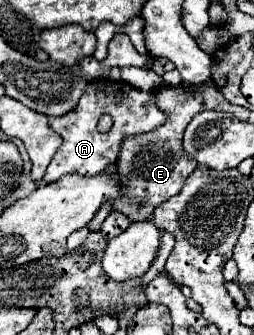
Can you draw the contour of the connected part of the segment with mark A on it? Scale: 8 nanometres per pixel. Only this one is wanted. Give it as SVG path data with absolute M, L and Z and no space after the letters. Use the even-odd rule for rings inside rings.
M92 80L92 82L88 82L88 86L82 92L74 110L70 110L66 116L50 116L48 118L50 128L58 136L62 136L64 144L52 158L52 162L44 174L44 182L56 182L66 174L82 174L82 176L100 174L106 170L108 164L116 164L124 138L154 132L164 122L166 122L166 114L162 110L158 110L154 92L136 90L126 82ZM102 114L110 114L114 120L114 126L108 134L100 134L96 130L98 118Z

